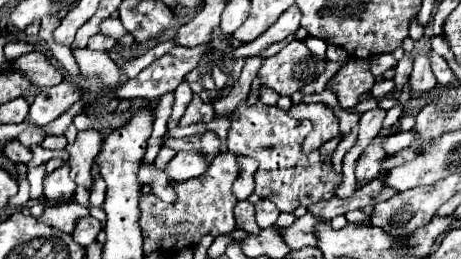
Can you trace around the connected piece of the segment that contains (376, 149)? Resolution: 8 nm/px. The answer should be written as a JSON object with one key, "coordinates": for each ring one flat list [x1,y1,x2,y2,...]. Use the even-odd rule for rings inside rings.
{"coordinates":[[396,125,390,127,390,129,382,129,378,133,378,137,364,149,364,153,360,155,358,163,356,163,356,185,362,187,366,183,370,183,374,177,378,177,378,159,382,159,384,149,382,149,382,137,386,135,392,135,396,131]]}

